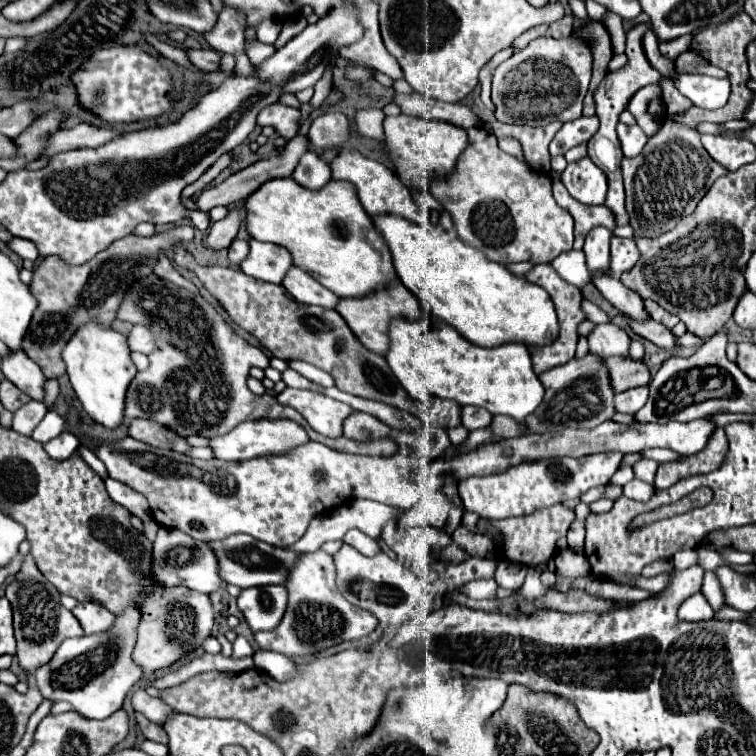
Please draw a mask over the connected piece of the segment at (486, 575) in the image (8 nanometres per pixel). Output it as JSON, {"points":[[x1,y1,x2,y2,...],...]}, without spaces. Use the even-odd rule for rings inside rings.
{"points":[[470,557,462,565,458,565,462,571,464,581,474,581,474,579,490,579,496,571,496,563,490,559,480,559,480,557]]}

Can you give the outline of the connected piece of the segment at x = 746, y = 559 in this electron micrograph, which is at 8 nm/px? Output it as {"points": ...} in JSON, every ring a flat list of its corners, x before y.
{"points":[[726,547,726,551,718,551,730,565,748,565,752,563,752,555,750,553,742,553,742,551,734,551,734,547]]}

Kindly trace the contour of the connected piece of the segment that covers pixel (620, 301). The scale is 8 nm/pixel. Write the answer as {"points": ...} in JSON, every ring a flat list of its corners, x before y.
{"points":[[602,273,602,275,594,275,592,277,594,285,598,287,598,291,624,315,628,315,630,319,650,319,650,313,644,307,644,299,630,291,628,287,624,287,620,283,620,279,612,277,610,273]]}

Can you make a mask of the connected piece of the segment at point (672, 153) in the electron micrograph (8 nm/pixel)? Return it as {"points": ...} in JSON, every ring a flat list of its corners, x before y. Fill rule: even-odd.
{"points":[[662,77,660,79,662,99,668,107,668,115,664,121,664,129,654,135,642,153,632,159,622,161,622,175,624,175,624,187,626,187,626,209,630,215,630,225,634,227,634,233,640,235,642,231,650,231,652,237,670,231,676,227,676,223,692,211,698,201,708,193,708,189,714,185,714,181,728,173,724,165,720,165,716,159,710,157,710,153,702,147,698,131,692,131,688,127,682,127,682,123,676,121,678,115,686,113,686,109,692,107,692,101,674,87,672,79]]}

